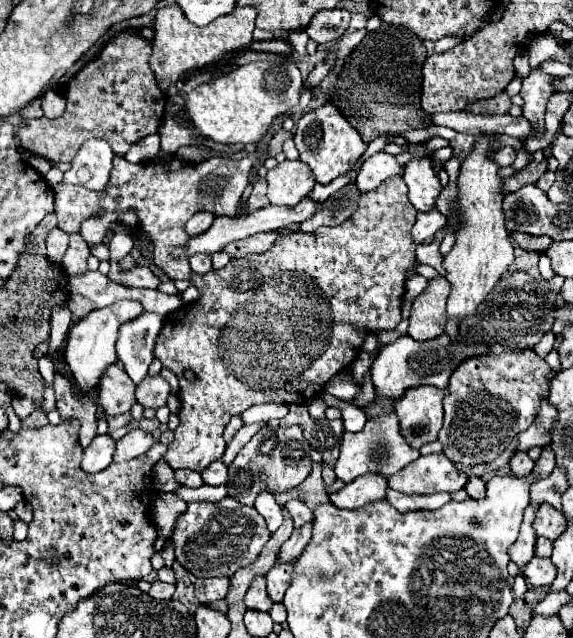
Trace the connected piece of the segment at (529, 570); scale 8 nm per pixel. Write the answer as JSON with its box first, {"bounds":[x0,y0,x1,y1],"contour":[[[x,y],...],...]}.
{"bounds":[521,557,555,589],"contour":[[[533,557],[525,565],[521,575],[523,575],[529,589],[549,587],[553,583],[553,579],[555,579],[555,565],[551,565],[551,561],[545,559],[545,557]]]}

